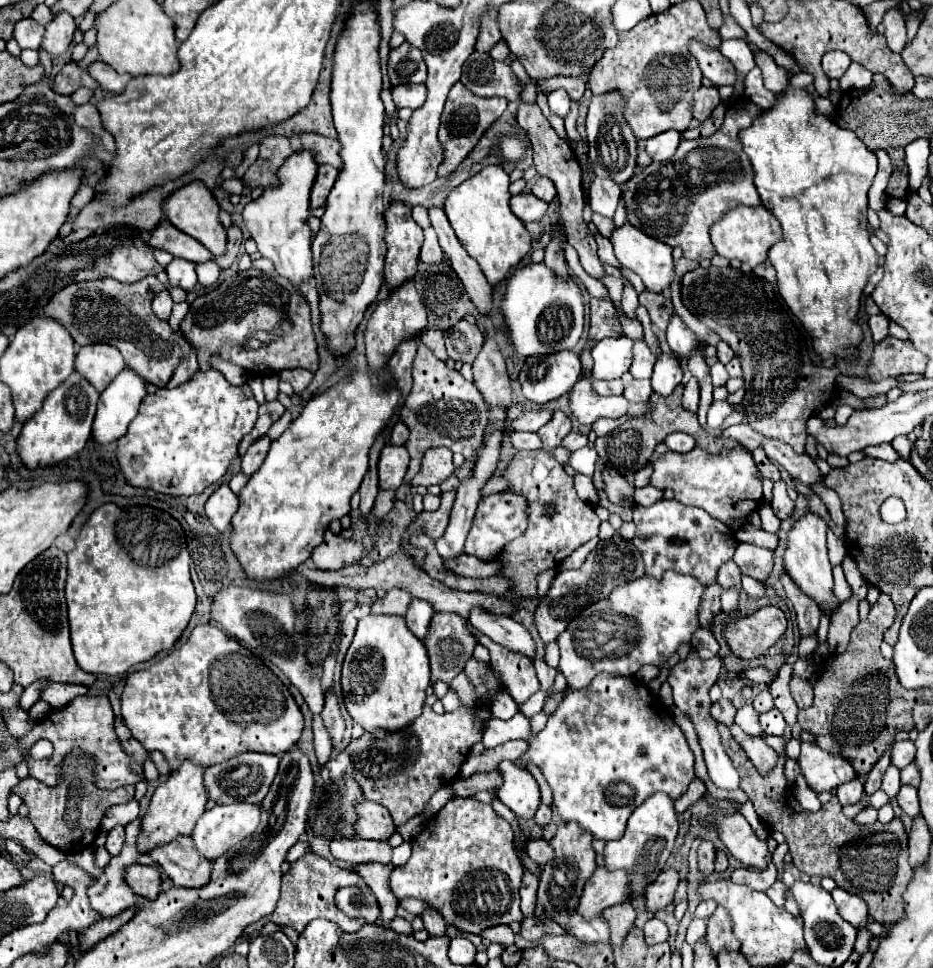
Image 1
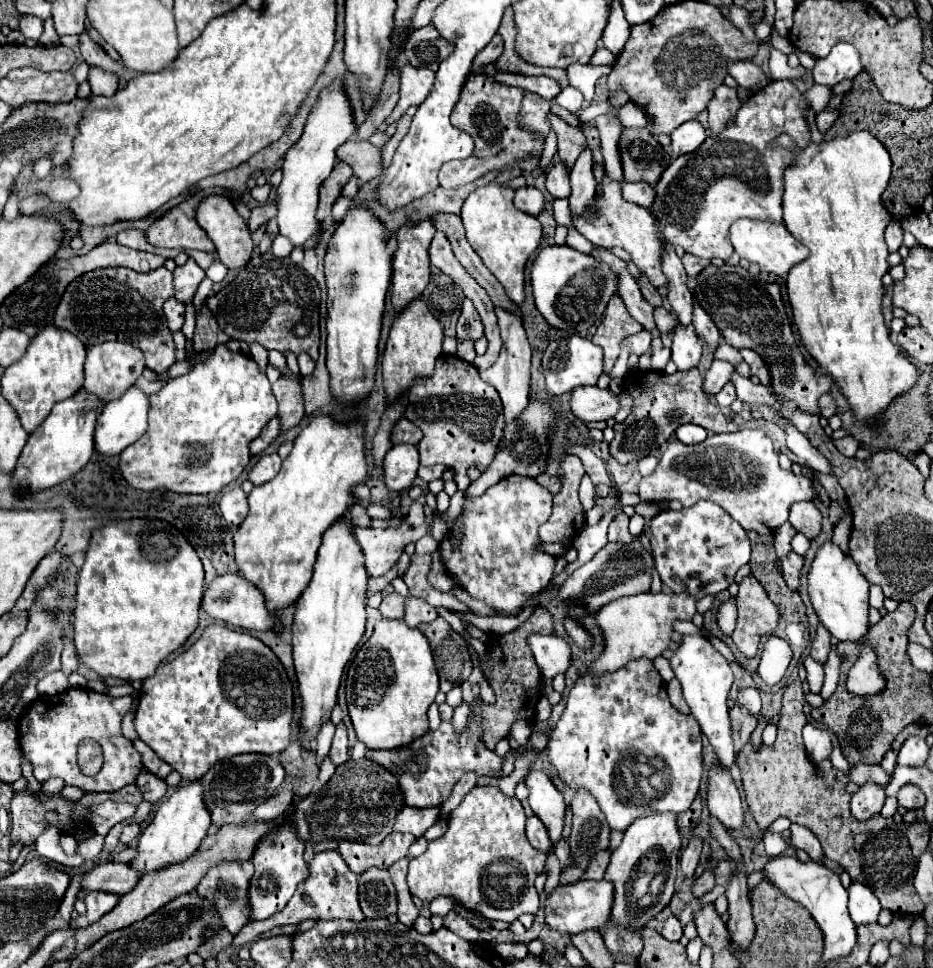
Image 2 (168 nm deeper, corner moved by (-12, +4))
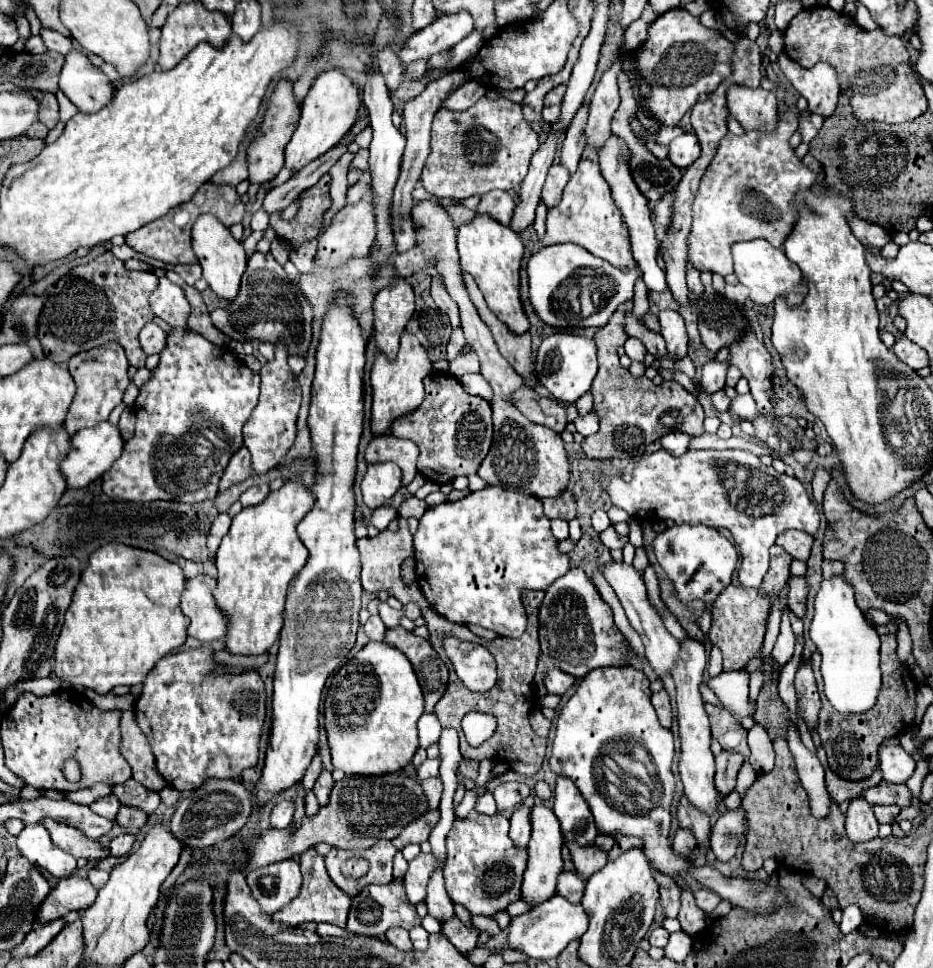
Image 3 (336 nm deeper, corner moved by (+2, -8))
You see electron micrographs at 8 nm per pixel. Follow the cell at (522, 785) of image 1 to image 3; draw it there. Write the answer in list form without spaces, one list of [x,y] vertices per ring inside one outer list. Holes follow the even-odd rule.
[[[535,804],[531,808],[531,826],[533,826],[533,832],[531,832],[531,840],[529,840],[529,846],[527,846],[529,864],[527,864],[527,870],[525,870],[521,892],[523,892],[523,898],[527,902],[539,904],[539,902],[545,902],[551,896],[555,896],[557,872],[561,872],[561,868],[563,868],[563,860],[561,860],[563,836],[561,836],[561,828],[559,828],[557,816],[545,804]]]

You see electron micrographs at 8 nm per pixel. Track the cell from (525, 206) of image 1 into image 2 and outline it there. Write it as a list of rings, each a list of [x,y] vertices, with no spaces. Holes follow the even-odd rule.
[[[521,186],[515,190],[515,208],[517,210],[523,210],[525,214],[531,214],[531,216],[537,216],[543,206],[545,206],[545,200],[543,200],[543,194],[533,188],[533,186]]]

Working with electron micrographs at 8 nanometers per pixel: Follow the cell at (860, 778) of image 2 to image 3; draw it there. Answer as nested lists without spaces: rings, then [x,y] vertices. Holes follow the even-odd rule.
[[[881,780],[877,786],[867,788],[861,792],[861,796],[869,802],[869,804],[899,804],[909,806],[911,804],[911,792],[905,784],[889,784],[885,780]]]

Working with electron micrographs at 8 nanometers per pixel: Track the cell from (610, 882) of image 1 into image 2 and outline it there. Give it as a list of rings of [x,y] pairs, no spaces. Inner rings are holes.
[[[577,880],[567,886],[557,886],[545,900],[545,922],[559,934],[579,934],[585,930],[599,930],[607,924],[613,906],[613,884],[607,880]]]

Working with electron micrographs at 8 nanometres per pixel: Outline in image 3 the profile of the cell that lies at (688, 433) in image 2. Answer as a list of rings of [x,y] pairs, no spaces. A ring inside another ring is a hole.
[[[671,432],[669,436],[663,436],[661,438],[661,446],[669,452],[669,454],[673,454],[673,456],[681,456],[681,454],[685,454],[687,450],[689,450],[689,436],[685,436],[683,432]]]

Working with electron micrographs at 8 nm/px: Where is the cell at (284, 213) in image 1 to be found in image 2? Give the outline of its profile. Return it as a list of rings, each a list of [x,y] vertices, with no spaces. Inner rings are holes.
[[[331,84],[331,88],[327,88],[327,92],[319,96],[319,104],[311,108],[311,116],[307,118],[303,136],[299,138],[297,144],[289,148],[283,164],[283,182],[277,190],[279,234],[287,236],[295,246],[301,246],[319,230],[319,222],[315,220],[319,186],[335,166],[337,160],[335,150],[341,144],[345,144],[355,134],[355,130],[357,128],[355,128],[353,108],[351,102],[347,100],[347,92],[343,92],[339,84]]]

